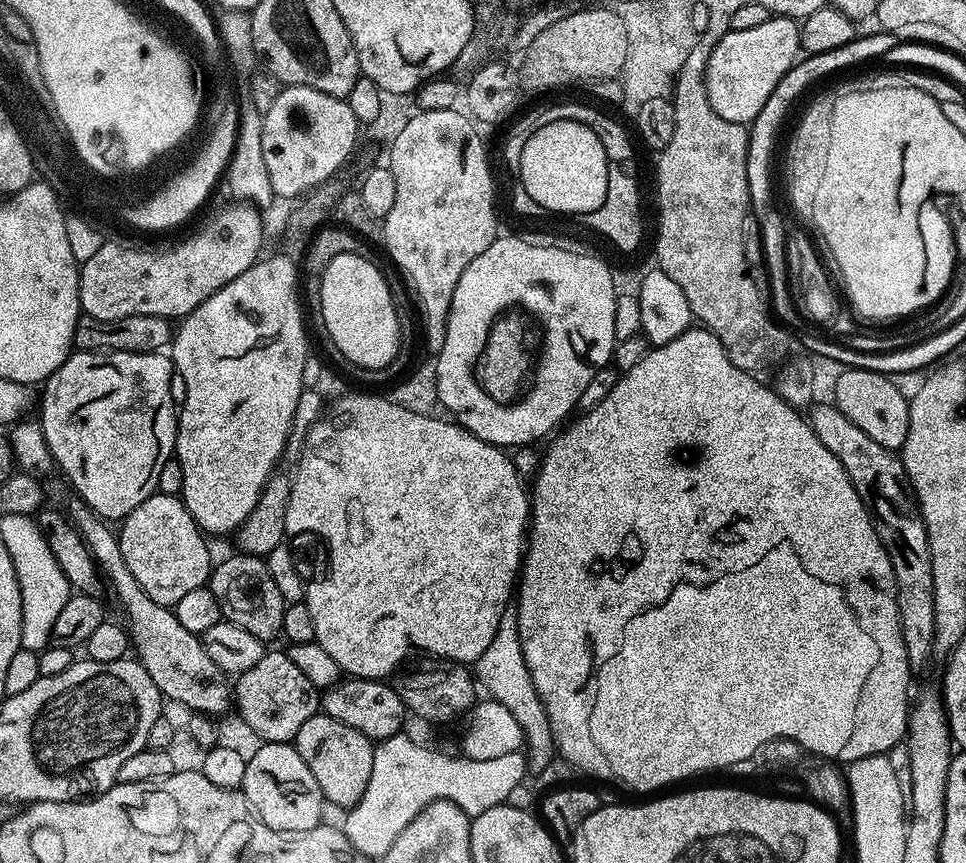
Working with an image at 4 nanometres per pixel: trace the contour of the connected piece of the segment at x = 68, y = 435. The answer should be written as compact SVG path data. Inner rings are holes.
M73 351L71 356L50 374L50 378L42 385L42 395L38 400L38 423L42 434L46 438L46 446L52 455L52 463L66 479L72 483L72 488L77 497L88 505L89 509L101 520L109 522L122 522L146 498L150 498L156 491L158 474L162 474L162 466L166 466L168 460L173 459L176 451L176 421L178 419L177 401L172 401L172 380L174 384L174 365L163 351L159 352L82 352Z

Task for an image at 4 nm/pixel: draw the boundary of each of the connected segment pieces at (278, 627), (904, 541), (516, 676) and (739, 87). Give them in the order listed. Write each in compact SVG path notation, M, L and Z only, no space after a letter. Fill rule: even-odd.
M235 554L228 556L224 561L217 563L208 578L207 587L218 598L218 606L223 619L229 620L234 626L242 626L242 630L250 630L254 638L265 642L271 642L275 636L282 633L282 618L284 617L285 602L282 594L278 594L278 586L274 586L274 578L270 578L270 570L267 563L261 557L247 554Z
M817 403L807 413L806 419L814 434L818 434L818 442L822 442L822 446L826 446L838 462L842 462L842 470L846 470L854 490L858 490L862 502L876 519L876 533L894 570L900 629L909 666L918 670L927 660L933 659L934 570L930 570L930 542L926 538L926 526L908 486L908 477L904 475L904 463L893 449L878 446L870 434L858 430L858 426L854 426L854 422L850 422L850 418L831 403Z
M509 606L502 614L502 622L498 622L498 630L494 630L494 642L482 650L476 659L474 676L479 687L484 688L491 699L506 706L521 727L523 747L526 749L527 767L534 773L548 768L552 759L557 759L556 742L552 738L550 722L544 704L538 698L538 690L534 690L534 682L530 678L530 670L526 670L526 658L522 658L522 646L518 638L518 618L515 607Z
M773 15L762 26L753 26L751 30L731 30L714 46L706 66L704 81L710 106L726 122L738 122L751 125L758 118L766 98L778 86L778 82L797 63L801 55L800 24L795 19Z

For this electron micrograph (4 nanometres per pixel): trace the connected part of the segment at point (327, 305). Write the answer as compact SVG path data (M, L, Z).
M338 254L321 275L321 312L328 338L332 339L346 359L358 367L380 369L388 366L398 354L400 342L399 318L391 301L389 277L380 273L378 265L368 256Z

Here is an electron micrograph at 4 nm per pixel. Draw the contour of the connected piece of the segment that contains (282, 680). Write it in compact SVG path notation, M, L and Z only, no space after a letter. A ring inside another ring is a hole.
M268 650L250 670L240 674L235 681L234 708L240 711L245 726L254 735L261 736L261 741L286 744L295 741L303 724L321 711L322 696L314 682L310 682L310 678L306 678L306 674L302 674L294 662L290 662L287 651Z

